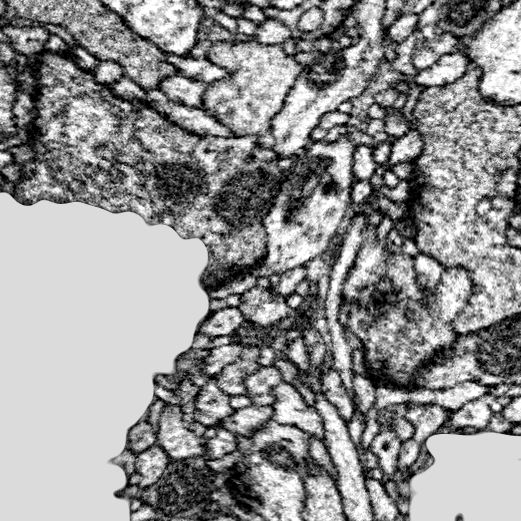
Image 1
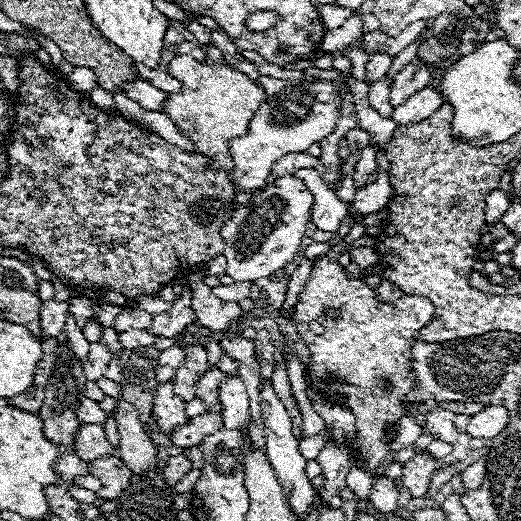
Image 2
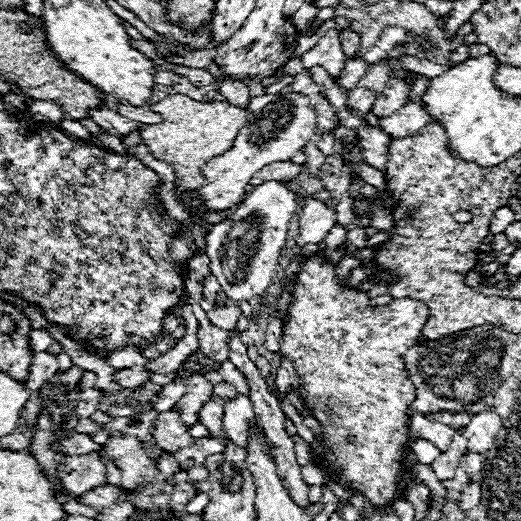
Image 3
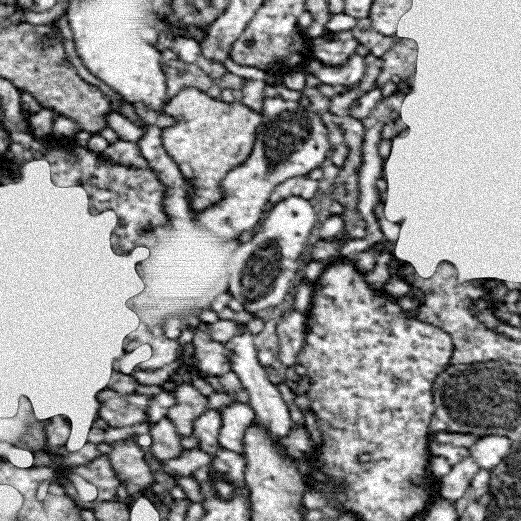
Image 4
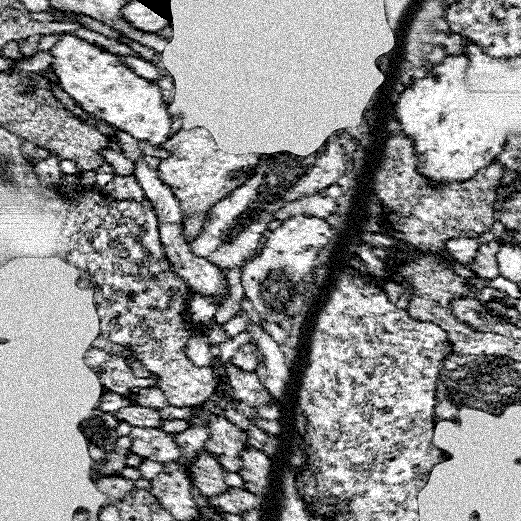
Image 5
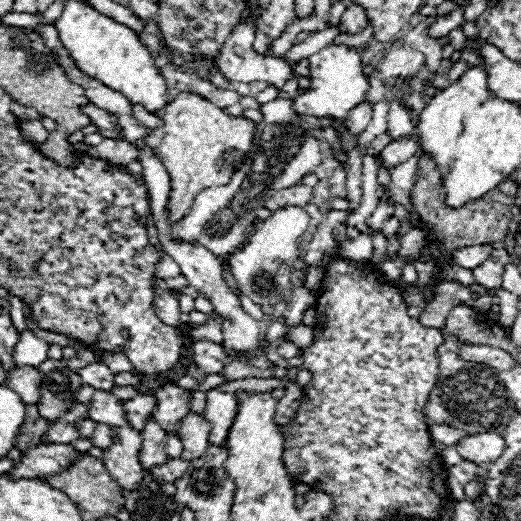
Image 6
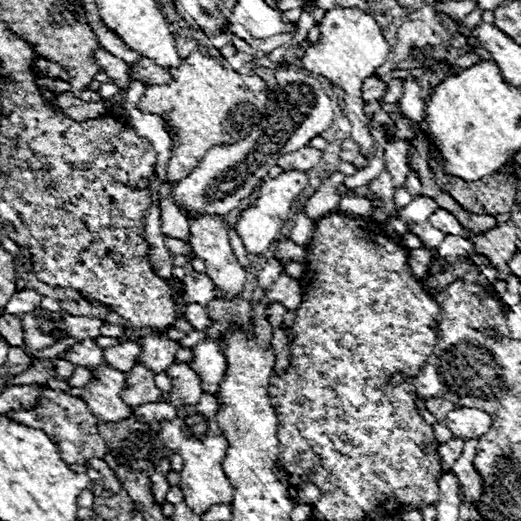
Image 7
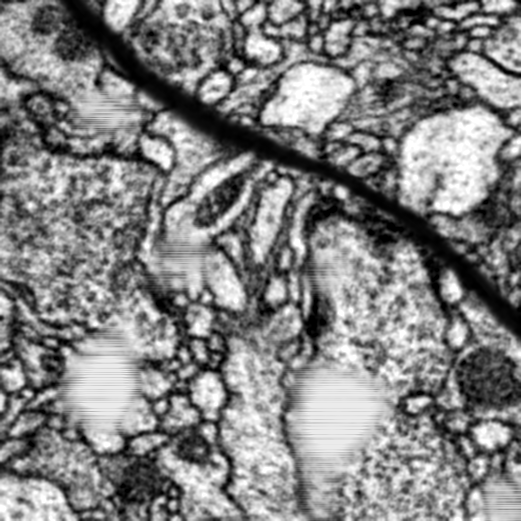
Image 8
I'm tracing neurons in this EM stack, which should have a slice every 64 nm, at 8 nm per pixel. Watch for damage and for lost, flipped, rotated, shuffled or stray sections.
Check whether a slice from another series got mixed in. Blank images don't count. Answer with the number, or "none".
none

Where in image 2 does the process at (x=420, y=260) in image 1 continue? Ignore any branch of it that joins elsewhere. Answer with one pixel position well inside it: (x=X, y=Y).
(x=391, y=292)

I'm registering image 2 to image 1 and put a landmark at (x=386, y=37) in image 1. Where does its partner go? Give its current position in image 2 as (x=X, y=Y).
(x=363, y=69)

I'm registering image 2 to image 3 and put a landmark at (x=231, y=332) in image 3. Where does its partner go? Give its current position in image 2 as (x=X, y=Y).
(x=228, y=305)

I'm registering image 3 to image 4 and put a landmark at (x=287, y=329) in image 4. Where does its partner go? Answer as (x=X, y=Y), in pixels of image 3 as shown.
(x=266, y=316)

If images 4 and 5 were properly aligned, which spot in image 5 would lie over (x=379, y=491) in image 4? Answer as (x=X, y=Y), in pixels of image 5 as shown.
(x=385, y=495)

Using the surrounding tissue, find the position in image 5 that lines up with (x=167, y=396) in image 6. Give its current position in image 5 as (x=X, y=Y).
(x=210, y=428)

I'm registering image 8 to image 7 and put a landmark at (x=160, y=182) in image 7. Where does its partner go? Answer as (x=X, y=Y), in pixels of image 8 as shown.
(x=166, y=201)

